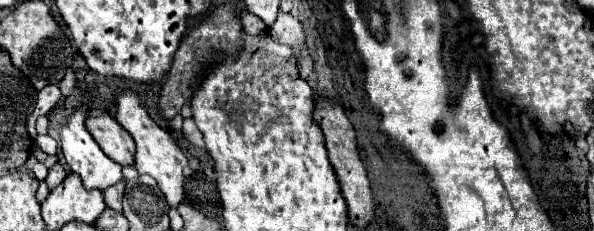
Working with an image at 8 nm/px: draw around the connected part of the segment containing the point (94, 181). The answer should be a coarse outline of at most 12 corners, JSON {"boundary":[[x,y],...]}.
{"boundary":[[85,106],[61,130],[61,150],[87,190],[123,182],[85,128]]}

